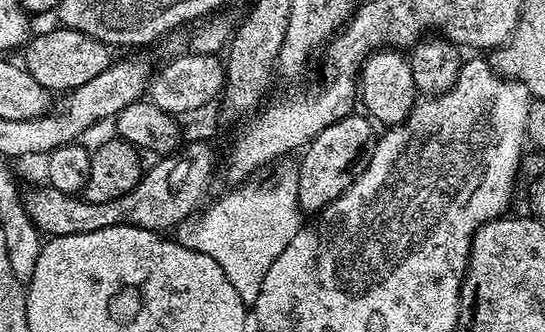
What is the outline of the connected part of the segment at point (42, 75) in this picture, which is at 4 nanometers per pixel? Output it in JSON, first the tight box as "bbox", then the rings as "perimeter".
{"bbox":[23,25,111,93],"perimeter":[[[69,25],[48,29],[25,44],[23,62],[29,73],[48,91],[58,93],[76,89],[108,69],[111,48],[96,38],[74,30]]]}

